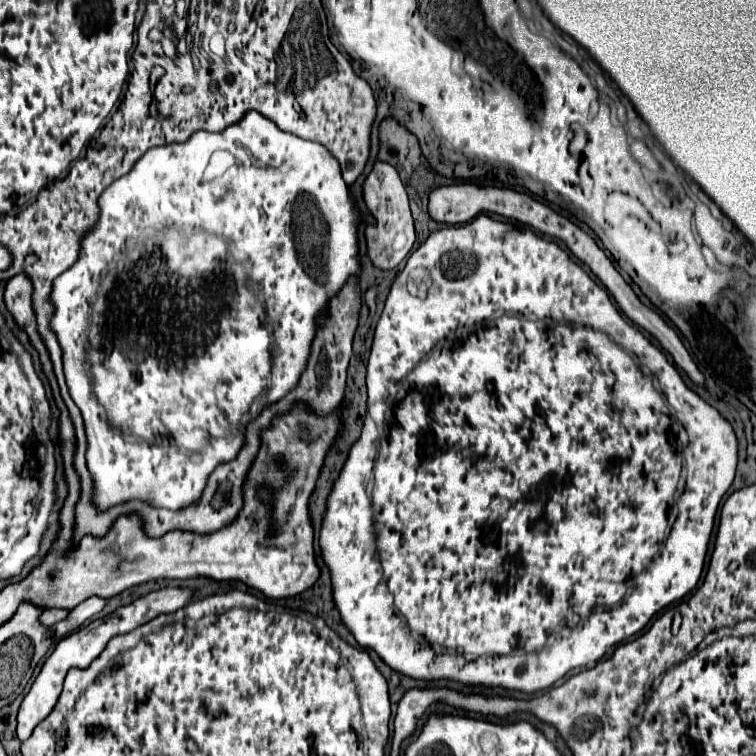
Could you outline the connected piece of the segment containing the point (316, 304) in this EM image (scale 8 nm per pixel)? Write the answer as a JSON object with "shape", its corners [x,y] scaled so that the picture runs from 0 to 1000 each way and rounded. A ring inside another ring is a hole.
{"shape":[[[328,147],[312,165],[302,165],[302,171],[296,171],[294,176],[259,173],[259,176],[257,176],[249,187],[243,187],[243,189],[228,189],[228,192],[212,192],[212,194],[196,197],[196,200],[175,218],[175,224],[172,224],[164,234],[159,234],[156,239],[151,239],[151,245],[143,247],[143,250],[132,258],[130,271],[132,271],[130,295],[122,298],[122,303],[111,311],[111,319],[106,319],[106,340],[103,340],[101,351],[95,351],[95,356],[90,356],[90,358],[85,358],[79,366],[74,366],[74,372],[69,374],[69,388],[66,388],[66,401],[69,401],[69,406],[71,406],[71,414],[69,414],[69,438],[74,440],[74,448],[77,448],[77,454],[79,454],[79,462],[82,462],[82,467],[85,467],[85,485],[90,485],[90,488],[85,488],[85,499],[87,499],[87,504],[90,504],[90,515],[93,515],[93,522],[95,522],[98,533],[101,533],[103,541],[108,544],[111,567],[114,567],[114,581],[116,581],[114,615],[116,615],[116,623],[119,623],[119,631],[122,631],[122,657],[119,657],[119,665],[122,665],[130,676],[143,676],[146,671],[151,671],[151,668],[156,668],[156,665],[167,665],[167,663],[183,660],[183,663],[190,663],[190,665],[196,665],[196,668],[201,668],[201,671],[206,671],[206,673],[238,676],[238,673],[243,673],[243,671],[249,671],[249,668],[259,668],[259,665],[265,663],[265,657],[267,657],[267,649],[270,649],[270,644],[272,644],[272,639],[275,639],[278,626],[280,626],[290,614],[306,610],[313,603],[324,585],[323,566],[327,560],[340,552],[351,537],[370,530],[381,517],[386,517],[386,515],[394,509],[397,496],[399,496],[399,491],[405,488],[405,483],[407,483],[410,456],[413,456],[413,451],[415,451],[415,446],[418,446],[418,440],[421,440],[421,419],[434,422],[434,403],[437,403],[439,393],[444,393],[444,388],[450,388],[450,382],[455,380],[455,374],[460,372],[460,366],[476,364],[476,356],[479,356],[479,353],[476,353],[476,343],[474,343],[474,300],[476,300],[479,295],[492,292],[492,287],[476,282],[476,276],[471,274],[471,266],[468,266],[468,261],[466,261],[466,255],[463,255],[463,247],[460,247],[458,239],[452,237],[450,216],[444,213],[444,208],[439,208],[439,202],[434,202],[434,197],[431,197],[429,192],[423,192],[423,189],[418,189],[418,187],[399,184],[399,181],[392,181],[389,176],[370,173],[368,165],[362,165],[362,160],[354,160],[354,155],[349,155],[349,152],[339,149],[339,147]],[[172,316],[183,316],[183,319],[180,319],[180,324],[169,324],[169,329],[164,329],[164,321],[172,319]],[[336,372],[344,374],[344,385],[347,385],[347,390],[354,396],[354,409],[352,409],[354,417],[357,417],[357,419],[365,419],[365,422],[362,422],[362,425],[365,425],[365,433],[362,433],[362,438],[365,438],[365,462],[362,462],[362,456],[360,456],[360,446],[357,446],[357,435],[354,435],[354,425],[352,425],[352,411],[349,411],[347,398],[341,396],[341,377],[339,377]],[[119,393],[122,393],[122,398],[119,398],[119,422],[116,422],[116,409],[111,409],[108,401],[116,401]],[[114,440],[116,440],[116,443],[124,440],[122,446],[130,443],[130,451],[132,451],[132,454],[130,454],[130,462],[127,462],[127,464],[122,462],[124,456],[116,454]],[[357,485],[360,485],[360,509],[357,509],[357,515],[354,515]]]}

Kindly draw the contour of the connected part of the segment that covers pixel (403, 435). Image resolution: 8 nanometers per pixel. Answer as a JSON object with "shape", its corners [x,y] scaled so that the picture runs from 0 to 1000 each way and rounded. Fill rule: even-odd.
{"shape":[[[632,284],[632,287],[630,287],[630,290],[627,290],[627,292],[622,292],[622,295],[616,295],[616,296],[611,296],[611,298],[597,298],[597,299],[590,299],[590,300],[587,300],[587,302],[585,302],[585,303],[582,303],[582,304],[578,304],[578,306],[574,306],[574,308],[569,308],[569,313],[566,313],[566,316],[563,316],[563,319],[561,319],[561,321],[558,321],[558,324],[556,324],[556,327],[553,327],[553,329],[550,329],[550,332],[548,332],[548,335],[545,335],[545,337],[542,337],[542,343],[540,343],[540,345],[537,345],[537,353],[534,353],[534,358],[532,358],[532,361],[529,361],[529,364],[526,364],[526,366],[524,366],[524,372],[521,372],[521,374],[519,374],[519,382],[516,382],[516,390],[513,390],[513,396],[511,396],[511,403],[508,403],[508,411],[505,411],[505,417],[503,417],[503,425],[500,425],[500,430],[497,430],[497,440],[495,440],[495,454],[492,454],[492,464],[489,464],[489,475],[487,475],[487,479],[485,479],[485,487],[484,487],[484,489],[485,489],[485,493],[484,493],[484,511],[485,511],[485,522],[487,522],[487,529],[485,529],[485,532],[487,532],[487,533],[496,533],[496,532],[511,532],[511,533],[512,533],[512,532],[519,532],[519,530],[521,530],[521,536],[519,536],[519,557],[516,557],[516,560],[513,560],[513,567],[511,567],[511,575],[508,575],[508,578],[505,578],[505,581],[503,581],[503,597],[500,597],[500,604],[497,604],[497,602],[499,602],[499,591],[497,591],[497,585],[499,585],[499,583],[501,583],[501,579],[503,579],[503,577],[501,577],[501,569],[500,569],[500,565],[499,565],[499,563],[501,563],[501,565],[504,565],[504,566],[505,566],[505,565],[507,565],[507,566],[508,566],[508,565],[509,565],[509,563],[511,563],[511,561],[509,561],[509,558],[511,558],[511,552],[509,552],[509,548],[511,548],[511,544],[512,544],[512,537],[511,537],[511,534],[509,534],[509,533],[496,533],[496,534],[492,534],[492,536],[487,536],[487,542],[485,542],[485,549],[487,549],[487,550],[489,550],[489,552],[491,552],[491,553],[492,553],[492,554],[493,554],[493,556],[495,556],[495,557],[496,557],[496,560],[497,560],[497,561],[499,561],[499,562],[492,562],[492,554],[489,554],[489,552],[484,552],[484,554],[481,554],[481,565],[479,565],[479,575],[476,575],[476,581],[474,581],[474,583],[471,583],[471,586],[468,586],[468,589],[466,589],[466,591],[463,591],[463,599],[460,599],[460,607],[458,607],[458,612],[455,612],[455,618],[452,618],[452,623],[450,623],[450,628],[447,628],[447,634],[444,634],[444,636],[442,636],[442,644],[439,644],[439,649],[437,649],[437,655],[434,655],[434,660],[431,660],[431,681],[429,681],[429,689],[426,689],[426,700],[423,700],[423,710],[421,710],[421,718],[423,718],[423,734],[426,734],[426,739],[429,739],[429,745],[431,745],[431,750],[434,750],[434,753],[437,753],[437,766],[439,766],[439,790],[442,790],[442,800],[444,800],[444,806],[447,806],[447,808],[450,808],[450,816],[452,816],[452,824],[455,824],[455,827],[458,827],[458,832],[460,832],[460,835],[463,835],[463,837],[466,837],[466,840],[468,840],[468,845],[471,845],[471,851],[474,851],[474,853],[479,853],[479,856],[489,856],[489,858],[495,858],[495,861],[497,861],[497,864],[500,864],[500,866],[503,866],[503,872],[505,872],[505,874],[508,874],[508,877],[511,877],[511,880],[513,880],[513,882],[519,882],[519,885],[521,885],[521,888],[526,888],[526,890],[532,890],[532,893],[537,893],[537,896],[545,896],[545,898],[556,898],[556,901],[579,901],[579,898],[595,898],[595,901],[611,901],[611,903],[614,903],[614,906],[619,906],[619,909],[627,909],[627,906],[635,906],[635,909],[646,909],[646,911],[651,911],[651,909],[664,909],[664,911],[669,911],[669,914],[690,914],[690,917],[709,917],[709,914],[717,914],[717,911],[725,911],[725,909],[730,909],[730,906],[733,906],[733,903],[735,903],[735,901],[738,901],[738,898],[743,898],[743,896],[746,896],[746,893],[749,893],[749,890],[751,890],[751,888],[757,888],[757,885],[765,885],[765,882],[775,882],[775,880],[780,880],[780,877],[788,877],[788,874],[791,874],[791,872],[796,872],[796,869],[799,869],[799,866],[802,866],[802,861],[804,861],[804,858],[810,858],[810,856],[812,856],[812,853],[817,853],[817,851],[823,851],[823,848],[828,848],[828,845],[833,845],[833,843],[836,843],[836,840],[841,840],[841,837],[844,837],[844,835],[849,835],[849,832],[852,832],[852,829],[854,829],[854,827],[857,827],[857,821],[860,821],[860,819],[862,819],[862,816],[865,816],[865,813],[868,813],[868,811],[870,811],[870,808],[873,808],[873,806],[878,806],[878,803],[881,803],[881,800],[886,800],[886,798],[892,798],[892,795],[899,795],[899,792],[902,792],[902,790],[905,790],[905,787],[910,787],[910,784],[913,784],[913,782],[915,782],[915,779],[918,779],[918,776],[921,776],[921,771],[923,771],[923,766],[926,766],[926,761],[929,761],[929,753],[931,753],[931,739],[934,739],[934,729],[937,729],[937,718],[939,718],[939,708],[942,708],[942,700],[944,700],[944,687],[947,687],[947,676],[950,676],[950,668],[952,668],[952,663],[955,663],[955,657],[958,657],[958,652],[960,652],[960,649],[963,649],[963,647],[966,647],[966,642],[968,642],[968,636],[971,636],[971,628],[974,628],[974,615],[976,615],[976,581],[974,581],[974,573],[971,573],[971,567],[968,567],[968,562],[966,562],[966,560],[963,560],[963,557],[960,557],[960,554],[958,554],[958,552],[955,552],[955,549],[952,549],[952,544],[950,544],[950,541],[944,541],[944,538],[942,538],[942,536],[937,536],[937,533],[934,533],[934,530],[931,530],[931,528],[929,528],[929,525],[926,525],[926,522],[923,522],[923,520],[921,520],[921,517],[915,517],[915,515],[913,515],[913,512],[910,512],[910,509],[907,509],[907,507],[905,507],[905,501],[902,501],[902,496],[899,496],[899,491],[897,491],[897,488],[894,488],[894,483],[892,483],[892,480],[886,480],[886,478],[884,478],[884,472],[881,472],[881,470],[878,470],[878,467],[876,467],[876,464],[873,464],[873,462],[870,462],[870,459],[868,459],[868,456],[862,456],[862,454],[860,454],[860,451],[857,451],[857,448],[854,448],[854,446],[852,446],[852,456],[849,456],[849,462],[847,462],[847,446],[844,446],[844,440],[847,440],[847,438],[844,438],[844,435],[841,435],[841,433],[836,433],[836,430],[833,430],[833,427],[831,427],[831,425],[828,425],[828,422],[825,422],[825,419],[823,419],[823,417],[820,417],[820,411],[817,411],[817,409],[815,409],[815,406],[812,406],[812,403],[810,403],[810,398],[807,398],[807,390],[804,390],[804,388],[802,388],[802,385],[799,385],[799,382],[796,382],[796,380],[794,380],[794,377],[788,377],[788,374],[786,374],[786,372],[783,372],[783,369],[780,369],[780,364],[778,364],[778,361],[775,361],[775,358],[772,358],[772,356],[770,356],[770,353],[767,353],[767,351],[765,351],[765,348],[759,348],[759,345],[757,345],[757,343],[754,343],[754,337],[751,337],[751,335],[749,335],[749,332],[746,332],[746,329],[741,329],[741,324],[738,324],[738,321],[733,321],[733,319],[722,319],[722,316],[717,316],[717,313],[712,313],[712,311],[709,311],[709,306],[706,306],[706,303],[701,303],[701,300],[698,300],[698,298],[690,298],[690,295],[675,295],[675,292],[656,292],[656,290],[651,290],[651,287],[646,287],[646,284]],[[553,353],[561,353],[561,356],[563,356],[563,358],[566,358],[566,361],[569,361],[569,380],[566,380],[566,388],[563,388],[563,393],[550,393],[550,390],[545,390],[545,385],[542,385],[542,382],[540,382],[540,369],[542,369],[542,364],[545,364],[545,358],[548,358],[548,356],[553,356]],[[698,414],[704,414],[704,417],[712,417],[712,422],[709,422],[709,425],[704,425],[704,422],[698,422],[698,419],[696,419],[696,417],[698,417]],[[722,419],[725,419],[725,422],[730,422],[730,425],[733,425],[733,427],[730,427],[730,430],[722,430],[722,427],[720,427],[720,425],[714,425],[714,422],[722,422]],[[598,447],[604,447],[604,448],[606,448],[606,451],[603,451],[603,454],[601,454],[601,456],[595,456],[595,455],[597,455],[597,452],[595,452],[595,451],[597,451],[597,450],[595,450],[595,448],[598,448]],[[529,501],[534,501],[534,504],[532,504],[532,512],[529,512],[529,517],[526,517],[526,522],[524,522],[524,519],[519,519],[519,513],[520,513],[520,511],[521,511],[521,509],[524,509],[524,507],[529,507]],[[899,566],[902,566],[902,567],[905,567],[905,569],[906,569],[906,570],[907,570],[907,571],[909,571],[909,575],[910,575],[910,579],[911,579],[911,583],[910,583],[910,589],[909,589],[909,590],[907,590],[907,591],[905,591],[905,593],[898,593],[898,591],[899,591],[899,583],[898,583],[898,579],[897,579],[897,571],[898,571],[898,567],[899,567]],[[495,604],[497,604],[497,612],[495,612],[495,644],[492,644],[492,676],[489,676],[489,655],[487,655],[487,652],[484,652],[484,642],[487,642],[487,636],[489,636],[489,634],[492,634],[492,610],[495,610]],[[903,620],[906,620],[906,622],[907,622],[907,627],[909,627],[909,630],[907,630],[907,638],[906,638],[906,643],[905,643],[905,652],[901,652],[901,655],[899,655],[899,656],[898,656],[898,657],[897,657],[897,655],[896,655],[896,656],[894,656],[894,655],[893,655],[893,653],[894,653],[894,642],[896,642],[896,639],[897,639],[897,635],[898,635],[898,632],[899,632],[899,628],[901,628],[901,624],[902,624],[902,622],[903,622]],[[892,668],[894,668],[894,669],[896,669],[896,673],[897,673],[897,683],[896,683],[896,685],[894,685],[894,688],[893,688],[893,689],[892,689],[892,692],[890,692],[890,694],[889,694],[889,696],[888,696],[888,698],[884,698],[884,679],[886,679],[886,672],[888,672],[888,671],[890,671],[890,669],[892,669]]]}

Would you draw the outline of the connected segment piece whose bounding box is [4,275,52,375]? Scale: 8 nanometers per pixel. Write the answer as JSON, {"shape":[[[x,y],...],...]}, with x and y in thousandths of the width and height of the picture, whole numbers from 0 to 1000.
{"shape":[[[21,364],[8,374],[5,382],[5,401],[11,406],[11,411],[16,414],[19,425],[24,427],[26,435],[32,435],[37,440],[37,448],[42,454],[42,459],[53,467],[53,480],[58,485],[58,491],[63,491],[61,496],[66,496],[66,472],[58,462],[58,456],[53,454],[53,443],[48,438],[48,419],[40,403],[40,390],[42,390],[42,374],[37,374],[40,369],[34,364]]]}

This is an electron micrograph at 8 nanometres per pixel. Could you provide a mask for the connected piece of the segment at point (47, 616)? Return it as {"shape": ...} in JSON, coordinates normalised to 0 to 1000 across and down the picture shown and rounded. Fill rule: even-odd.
{"shape":[[[63,806],[63,808],[58,808],[58,811],[56,811],[53,824],[56,824],[56,827],[61,827],[61,829],[69,829],[71,824],[82,821],[90,811],[93,811],[90,806]]]}

